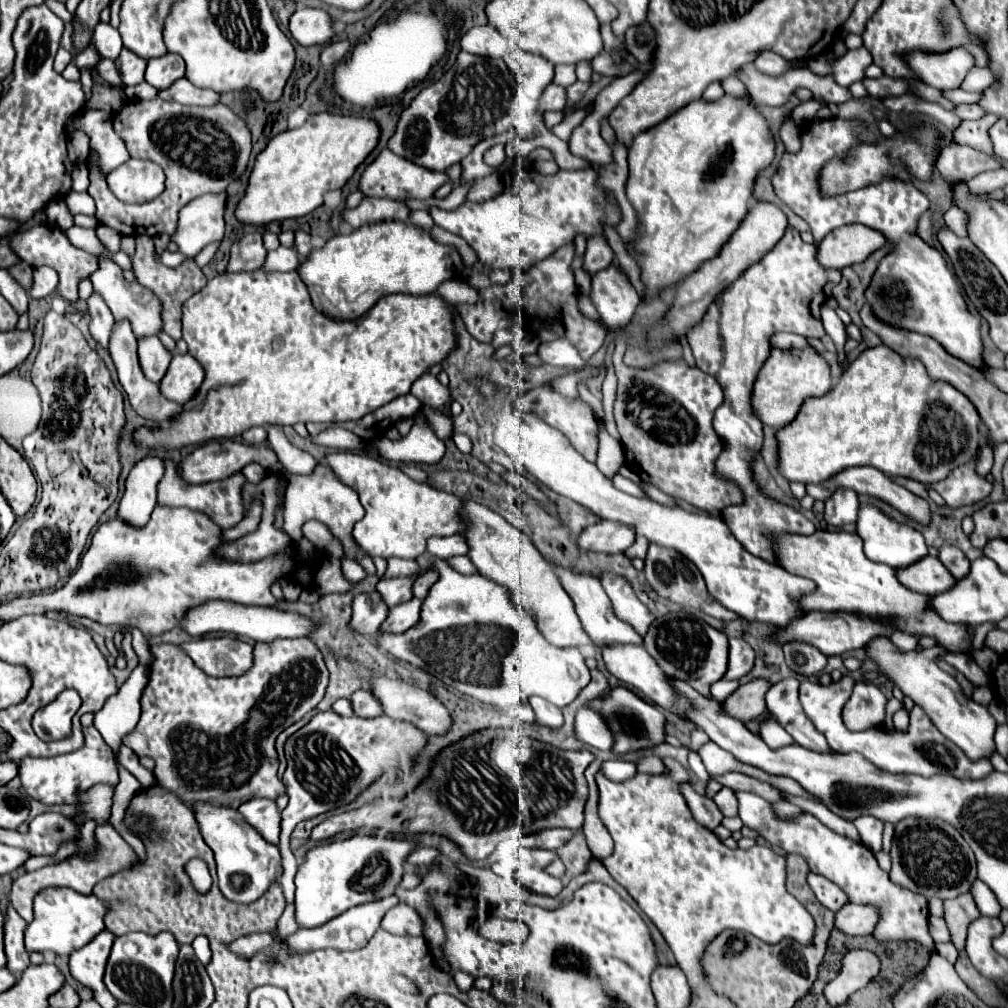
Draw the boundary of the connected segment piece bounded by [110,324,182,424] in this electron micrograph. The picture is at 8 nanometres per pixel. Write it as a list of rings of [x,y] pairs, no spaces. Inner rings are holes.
[[[116,324],[114,326],[114,344],[110,346],[110,356],[114,360],[120,384],[124,388],[124,392],[128,394],[128,400],[130,400],[132,408],[138,412],[138,416],[142,416],[146,420],[152,420],[156,424],[174,420],[182,412],[182,404],[176,404],[176,402],[164,398],[162,392],[160,392],[160,388],[158,388],[158,384],[146,380],[146,376],[142,374],[140,364],[138,364],[138,352],[136,352],[136,348],[138,348],[138,344],[136,344],[134,336],[130,336],[130,328],[126,328],[126,324],[122,324],[122,328],[118,328],[118,324]]]

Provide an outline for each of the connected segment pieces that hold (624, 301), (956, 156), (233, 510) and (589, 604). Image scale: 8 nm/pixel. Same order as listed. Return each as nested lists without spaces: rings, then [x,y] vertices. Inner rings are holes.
[[[614,266],[592,276],[592,292],[590,298],[598,308],[602,320],[616,330],[618,326],[626,326],[640,304],[640,298],[628,280],[626,274],[616,270]]]
[[[952,142],[942,148],[936,168],[940,170],[942,178],[948,184],[952,184],[952,182],[960,182],[960,180],[970,180],[986,170],[998,170],[998,168],[1002,168],[1002,164],[998,160],[994,160],[992,156],[986,156],[968,146],[960,146],[960,144]]]
[[[164,458],[164,476],[158,482],[158,502],[160,504],[172,504],[172,506],[186,506],[190,510],[206,512],[220,528],[232,528],[242,520],[242,490],[244,490],[246,478],[242,472],[218,480],[218,484],[188,484],[178,470],[178,462],[172,458]]]
[[[554,564],[556,568],[556,576],[560,578],[564,590],[568,592],[568,596],[572,598],[574,602],[574,608],[576,608],[576,614],[582,622],[582,628],[584,632],[594,640],[594,644],[598,646],[606,646],[606,644],[642,644],[642,638],[634,632],[632,626],[628,626],[626,622],[620,622],[614,612],[612,612],[612,604],[600,584],[600,580],[596,576],[590,576],[590,574],[578,574],[574,570],[566,570],[558,564]]]

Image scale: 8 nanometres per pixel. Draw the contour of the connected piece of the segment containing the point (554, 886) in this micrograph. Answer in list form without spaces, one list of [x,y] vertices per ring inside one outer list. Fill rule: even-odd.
[[[522,868],[516,872],[516,880],[536,892],[536,894],[542,894],[542,896],[558,896],[562,892],[562,882],[550,874],[546,874],[544,870],[538,870],[538,868]]]

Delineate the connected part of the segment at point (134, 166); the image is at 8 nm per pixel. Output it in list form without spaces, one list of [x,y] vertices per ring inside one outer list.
[[[130,158],[110,172],[106,182],[122,202],[150,202],[164,190],[164,172],[154,162]]]

